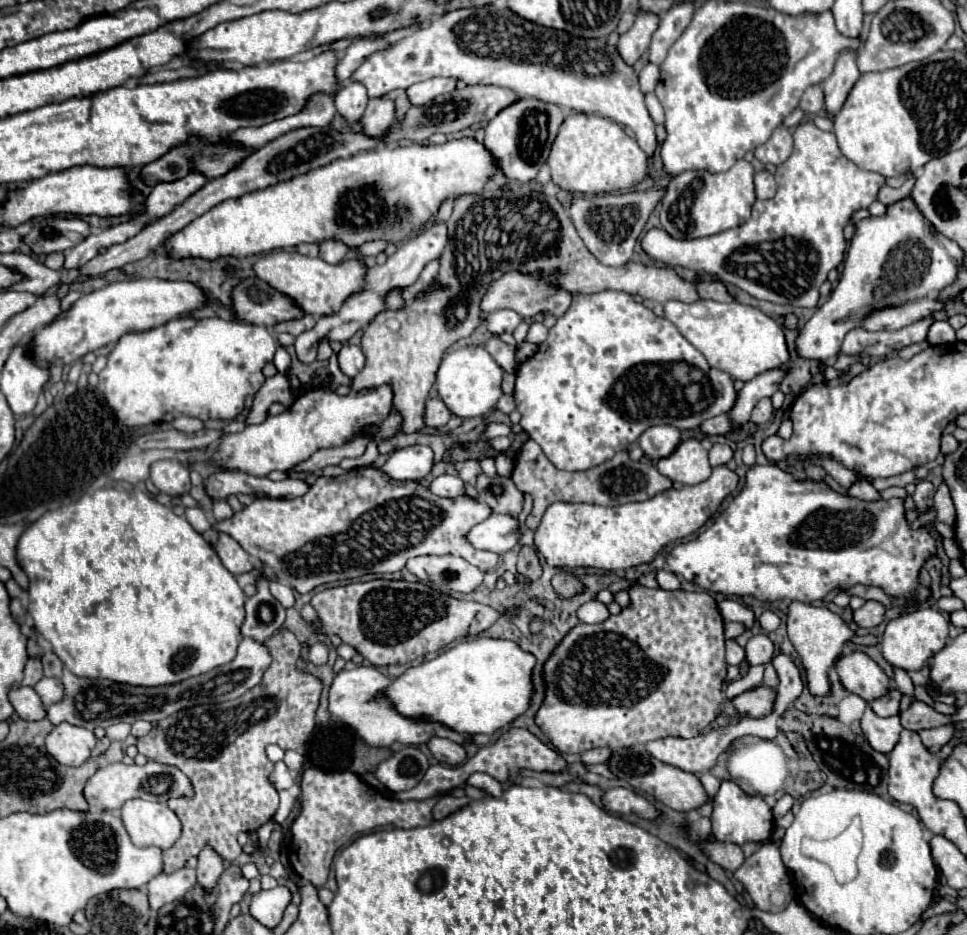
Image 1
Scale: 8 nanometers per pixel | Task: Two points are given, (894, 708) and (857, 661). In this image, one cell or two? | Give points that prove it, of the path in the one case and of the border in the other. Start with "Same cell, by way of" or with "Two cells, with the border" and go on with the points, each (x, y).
Two cells, with the border (870, 704), (872, 703), (872, 700), (884, 696), (884, 694), (886, 694), (886, 692), (888, 691), (888, 688), (891, 686), (892, 682)

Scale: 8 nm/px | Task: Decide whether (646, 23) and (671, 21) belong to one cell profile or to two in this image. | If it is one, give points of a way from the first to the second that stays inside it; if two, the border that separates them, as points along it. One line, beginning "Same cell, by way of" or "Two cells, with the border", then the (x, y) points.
Two cells, with the border (647, 54), (652, 41), (652, 36), (654, 35), (654, 32), (658, 29), (661, 20), (660, 16)

